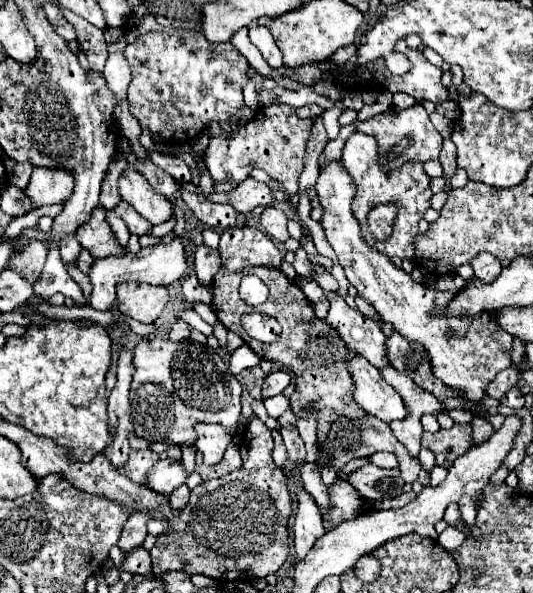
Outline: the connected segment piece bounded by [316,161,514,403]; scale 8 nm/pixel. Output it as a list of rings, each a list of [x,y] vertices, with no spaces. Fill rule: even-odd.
[[[330,161],[316,181],[316,191],[320,197],[320,205],[324,207],[322,227],[328,243],[332,245],[350,285],[356,287],[358,295],[376,307],[382,321],[394,325],[398,333],[402,333],[408,341],[418,341],[426,347],[432,363],[432,373],[440,377],[446,385],[464,391],[464,401],[476,403],[484,395],[474,395],[474,389],[484,391],[486,385],[506,367],[510,367],[510,349],[514,337],[500,329],[490,313],[482,313],[480,317],[432,317],[430,311],[434,307],[446,305],[454,293],[436,293],[416,281],[404,271],[392,265],[392,261],[368,247],[360,235],[360,225],[350,211],[350,203],[354,197],[354,183],[344,169],[342,161]],[[474,329],[478,333],[474,335]],[[456,333],[456,335],[454,335]]]

